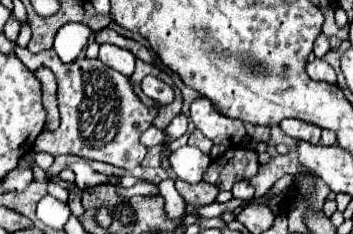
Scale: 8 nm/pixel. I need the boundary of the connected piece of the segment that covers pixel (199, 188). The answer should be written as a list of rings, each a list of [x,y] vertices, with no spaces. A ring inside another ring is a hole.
[[[177,179],[175,187],[183,199],[187,203],[195,205],[195,207],[213,203],[215,197],[217,197],[217,193],[219,193],[219,189],[215,189],[215,185],[209,185],[205,181],[201,181],[197,185],[191,185],[181,179]]]

